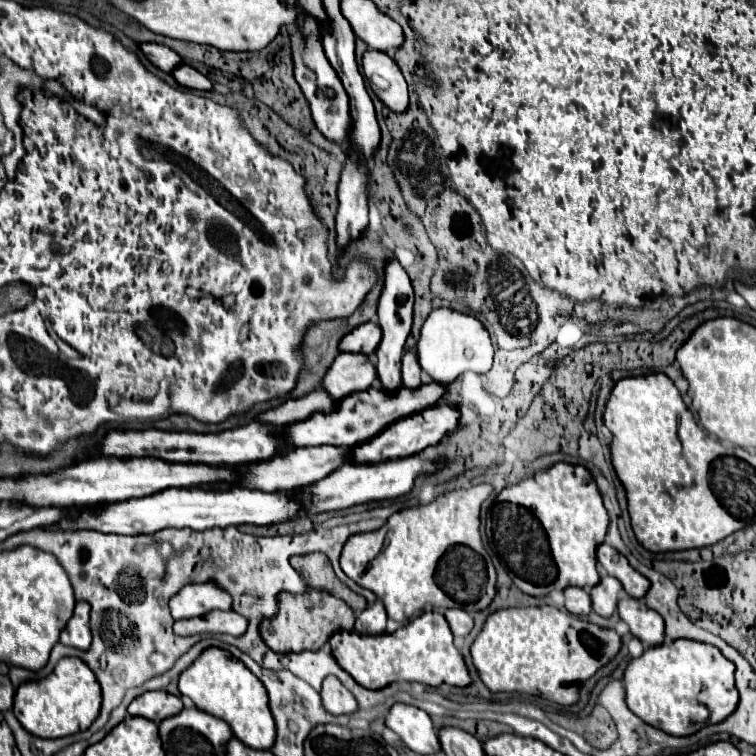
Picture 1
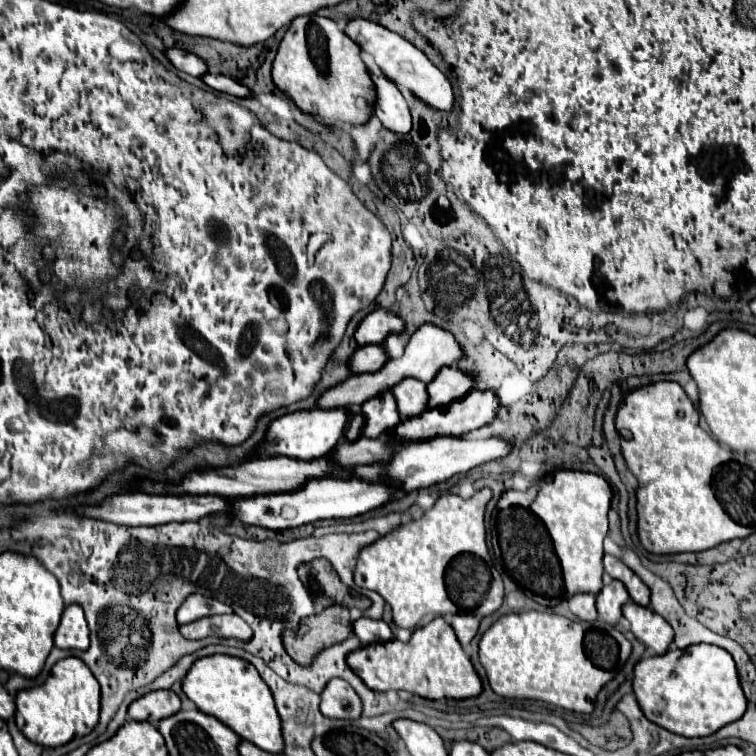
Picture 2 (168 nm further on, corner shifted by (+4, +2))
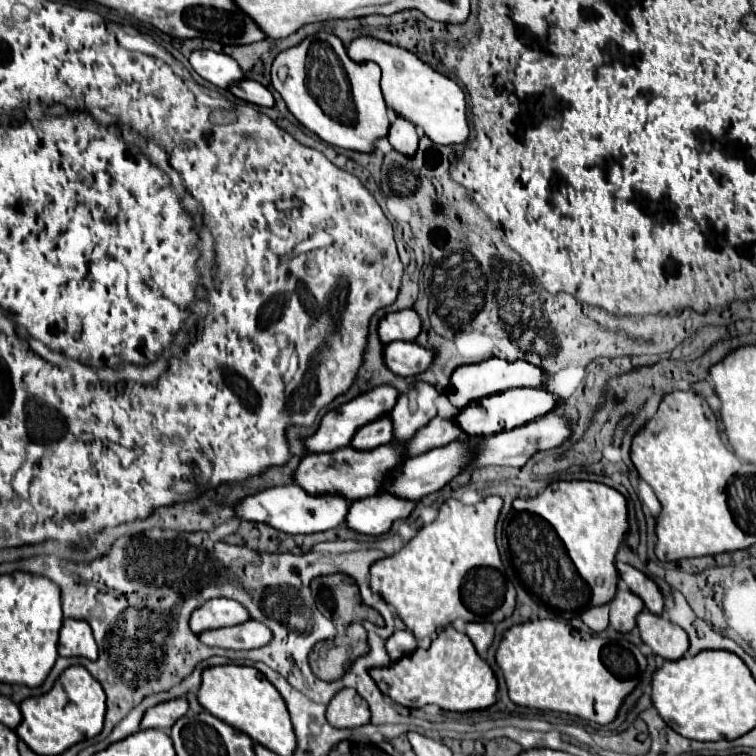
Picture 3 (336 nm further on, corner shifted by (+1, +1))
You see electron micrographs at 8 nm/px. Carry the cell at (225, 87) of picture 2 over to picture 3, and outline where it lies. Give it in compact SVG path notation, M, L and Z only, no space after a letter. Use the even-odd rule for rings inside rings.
M245 79L245 83L237 83L237 87L233 87L231 93L243 101L253 103L253 105L261 105L261 107L273 107L275 105L273 95L257 81Z

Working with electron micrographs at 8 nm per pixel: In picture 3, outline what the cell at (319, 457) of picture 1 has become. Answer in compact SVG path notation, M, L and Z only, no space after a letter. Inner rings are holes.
M433 417L433 421L423 427L419 433L417 433L417 439L413 439L413 443L405 443L403 447L409 447L409 457L413 455L421 455L425 451L431 451L433 447L443 447L443 445L449 445L451 441L459 439L463 435L463 429L459 427L459 423L451 417L451 419L445 419L445 417Z

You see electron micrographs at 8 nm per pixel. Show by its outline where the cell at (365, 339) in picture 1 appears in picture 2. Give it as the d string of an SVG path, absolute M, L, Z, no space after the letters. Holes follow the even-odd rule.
M374 310L372 314L368 314L354 338L356 338L356 344L358 346L366 346L366 344L382 344L386 340L388 334L398 334L404 330L404 320L400 316L396 316L394 312L390 310Z

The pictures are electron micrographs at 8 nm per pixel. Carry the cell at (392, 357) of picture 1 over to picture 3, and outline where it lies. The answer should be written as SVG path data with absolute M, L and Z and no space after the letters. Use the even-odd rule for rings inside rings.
M381 417L357 431L351 439L351 447L357 451L371 451L375 447L381 447L385 443L391 443L393 439L393 427L389 425L389 417Z

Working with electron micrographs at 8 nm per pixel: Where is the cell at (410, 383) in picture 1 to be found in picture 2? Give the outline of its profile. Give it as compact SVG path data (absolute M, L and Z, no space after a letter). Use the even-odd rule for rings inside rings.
M404 378L392 388L402 418L412 418L426 410L426 384L416 378Z

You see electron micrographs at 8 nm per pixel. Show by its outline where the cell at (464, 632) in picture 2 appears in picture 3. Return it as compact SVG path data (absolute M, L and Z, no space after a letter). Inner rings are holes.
M467 623L467 635L473 641L477 653L485 659L495 637L495 625L491 623Z

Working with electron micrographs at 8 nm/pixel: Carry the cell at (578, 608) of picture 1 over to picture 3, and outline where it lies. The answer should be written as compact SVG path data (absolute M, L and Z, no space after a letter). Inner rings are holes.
M601 605L601 607L591 607L581 615L583 623L591 629L591 631L605 631L609 627L609 605Z

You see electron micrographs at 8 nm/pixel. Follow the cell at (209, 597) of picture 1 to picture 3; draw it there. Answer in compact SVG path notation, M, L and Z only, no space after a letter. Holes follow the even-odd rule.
M211 599L203 607L195 609L191 615L191 631L195 635L209 631L209 629L221 629L221 627L233 627L249 621L249 611L233 601L233 599Z

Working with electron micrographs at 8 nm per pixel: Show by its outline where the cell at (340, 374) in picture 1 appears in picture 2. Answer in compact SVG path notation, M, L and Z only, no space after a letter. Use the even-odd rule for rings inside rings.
M382 344L356 348L348 360L350 374L374 374L388 362L388 350Z

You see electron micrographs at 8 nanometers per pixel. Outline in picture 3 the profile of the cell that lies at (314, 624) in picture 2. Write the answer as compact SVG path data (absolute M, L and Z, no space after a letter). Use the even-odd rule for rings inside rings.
M353 623L347 627L345 635L339 635L329 643L319 643L309 657L309 665L319 679L337 681L359 657L367 655L367 651L367 631L361 623Z

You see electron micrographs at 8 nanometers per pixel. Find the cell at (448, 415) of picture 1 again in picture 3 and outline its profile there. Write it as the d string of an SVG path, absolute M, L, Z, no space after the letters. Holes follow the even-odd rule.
M519 387L513 391L503 391L501 395L491 395L489 399L479 399L477 403L471 403L469 407L465 407L465 411L457 415L457 423L461 423L461 429L467 435L487 437L487 435L495 435L495 433L531 423L537 417L551 413L557 407L557 403L559 403L559 397L549 391L533 389L533 387Z

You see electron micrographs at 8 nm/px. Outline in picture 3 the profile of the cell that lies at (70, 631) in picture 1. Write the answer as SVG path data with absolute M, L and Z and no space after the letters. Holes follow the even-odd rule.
M65 619L59 635L59 655L61 657L87 657L97 659L97 643L89 631L89 623L77 619Z

